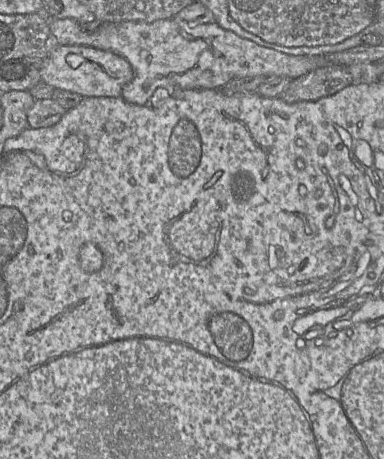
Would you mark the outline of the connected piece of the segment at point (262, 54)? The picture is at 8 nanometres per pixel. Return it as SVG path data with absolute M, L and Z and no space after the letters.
M50 18L50 40L60 45L84 45L96 49L110 51L124 57L132 66L133 79L123 86L121 97L132 104L145 106L159 87L169 91L192 89L220 89L236 78L247 78L258 75L266 77L285 76L292 80L299 78L319 67L330 65L320 55L288 55L269 48L259 46L251 40L244 39L230 30L221 28L216 22L190 25L176 18L161 19L153 22L122 21L94 22L81 24L72 18Z

